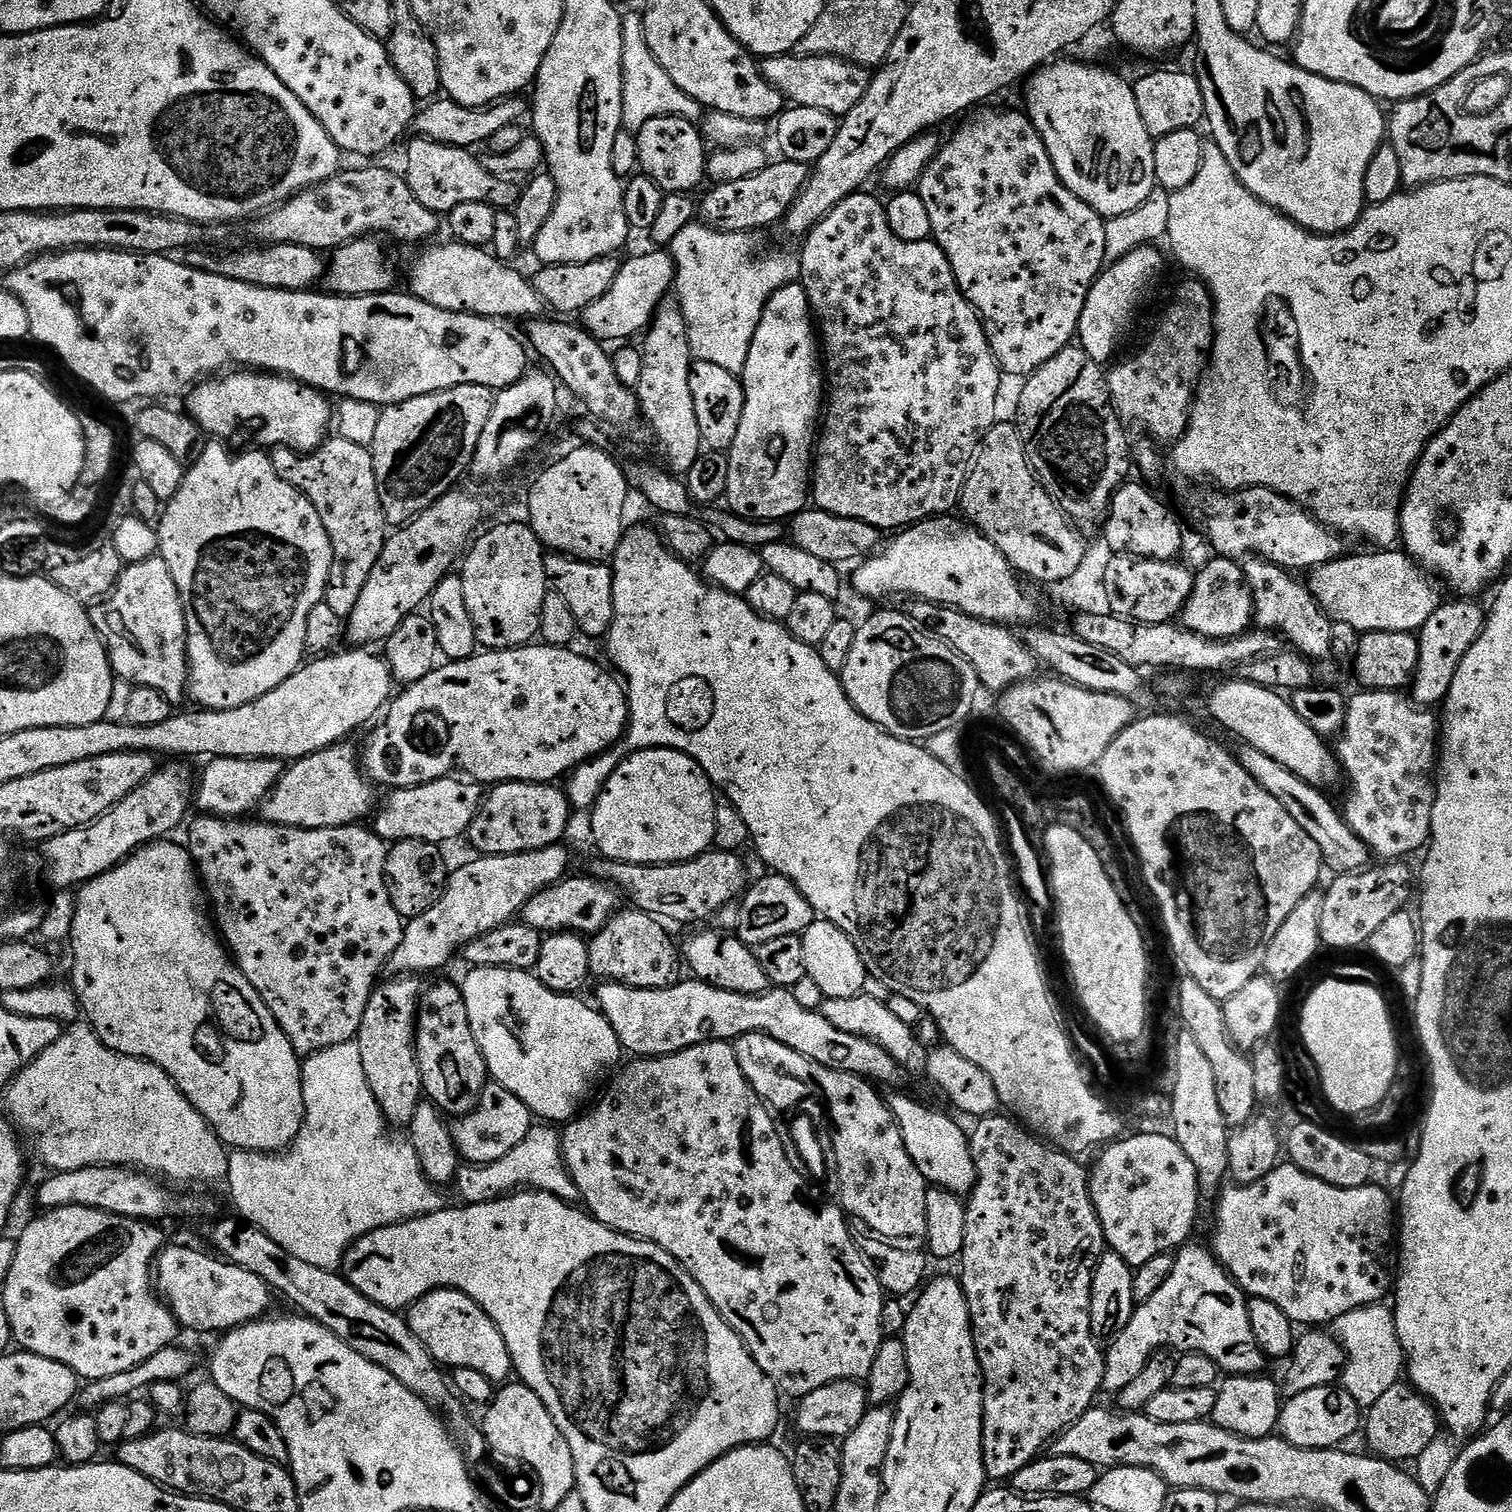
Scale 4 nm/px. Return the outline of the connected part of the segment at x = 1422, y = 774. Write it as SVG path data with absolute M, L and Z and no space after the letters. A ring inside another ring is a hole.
M1360 690L1357 693L1348 700L1344 729L1334 744L1346 782L1348 778L1348 797L1342 803L1342 815L1350 830L1366 842L1373 857L1396 862L1408 858L1404 856L1411 852L1419 853L1432 835L1438 775L1438 716L1432 713L1435 711L1417 704L1411 695L1399 691Z

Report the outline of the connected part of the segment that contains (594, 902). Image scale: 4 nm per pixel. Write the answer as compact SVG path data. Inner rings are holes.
M572 874L559 880L557 884L552 884L538 894L534 894L534 898L530 898L530 902L526 902L522 920L523 923L530 925L531 928L542 934L553 932L595 934L606 926L606 922L611 916L616 915L621 904L621 897L612 885L595 880L591 874L584 874L584 876Z

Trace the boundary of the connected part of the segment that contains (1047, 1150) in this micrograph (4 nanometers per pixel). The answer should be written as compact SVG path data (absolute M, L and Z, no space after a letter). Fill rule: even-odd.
M993 1114L985 1116L975 1121L976 1129L971 1129L968 1145L970 1146L970 1154L974 1158L974 1166L976 1167L976 1184L972 1187L970 1195L966 1200L966 1242L962 1246L958 1257L958 1265L960 1264L960 1272L958 1271L958 1279L964 1288L964 1297L968 1303L970 1310L970 1322L972 1323L972 1337L974 1338L974 1350L976 1357L980 1363L980 1372L984 1376L984 1421L982 1422L982 1458L984 1459L984 1474L989 1481L992 1482L1008 1482L1014 1474L1018 1474L1018 1470L1022 1470L1022 1466L1026 1466L1031 1460L1037 1459L1049 1447L1050 1441L1059 1436L1064 1429L1069 1428L1072 1423L1089 1408L1097 1403L1096 1395L1101 1395L1104 1386L1104 1352L1098 1343L1098 1337L1092 1332L1092 1323L1090 1322L1090 1306L1092 1305L1092 1273L1096 1271L1096 1264L1100 1257L1106 1251L1104 1242L1104 1231L1100 1225L1100 1219L1096 1213L1096 1208L1092 1204L1092 1195L1088 1189L1090 1172L1087 1167L1083 1168L1079 1164L1075 1155L1062 1152L1055 1146L1049 1146L1043 1139L1037 1138L1027 1127L1021 1126L1011 1115Z

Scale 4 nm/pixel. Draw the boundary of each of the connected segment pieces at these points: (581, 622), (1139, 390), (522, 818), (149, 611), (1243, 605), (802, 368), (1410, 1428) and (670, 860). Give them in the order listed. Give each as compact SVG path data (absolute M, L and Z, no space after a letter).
M549 551L544 558L544 569L551 591L562 594L574 613L579 635L607 637L612 629L614 614L614 578L607 563L594 560L578 560L562 552Z
M1188 278L1177 290L1164 317L1157 322L1144 349L1137 356L1121 364L1113 363L1107 369L1112 405L1125 425L1137 424L1145 428L1153 436L1153 441L1175 442L1184 435L1196 389L1210 363L1212 337L1215 334L1212 293L1203 280Z
M507 780L487 789L480 801L480 809L470 822L466 833L482 856L509 856L523 852L537 852L561 843L568 832L574 809L568 802L567 791L555 783L535 784L521 780Z
M158 554L146 558L137 564L125 567L118 578L112 595L91 609L92 624L100 631L100 638L108 649L108 660L112 663L112 671L121 680L133 686L150 686L163 694L173 706L180 706L186 700L188 690L188 635L186 634L186 618L182 598L178 594L178 586L174 586L174 578L170 574L170 566Z
M1212 558L1201 572L1195 573L1196 581L1182 613L1183 627L1194 634L1202 634L1211 640L1225 640L1242 636L1253 623L1252 588L1246 582L1243 567L1227 558Z
M799 282L787 284L785 288L778 290L770 298L770 302L762 314L762 322L758 322L758 330L754 334L754 342L750 342L750 354L746 358L746 366L742 373L742 383L744 385L744 417L738 426L738 434L734 438L730 449L730 475L728 477L726 504L738 516L776 518L781 515L779 512L783 510L784 504L800 504L796 506L804 506L807 505L804 503L809 503L810 477L814 472L814 445L818 440L817 424L821 419L822 405L826 400L826 376L822 371L822 352L818 347L818 332L814 327L812 307L803 284Z
M1401 1382L1390 1386L1386 1394L1375 1397L1367 1405L1366 1415L1362 1420L1362 1436L1368 1439L1368 1444L1377 1457L1389 1462L1415 1462L1422 1450L1441 1435L1442 1421L1436 1405L1416 1391L1411 1383Z
M647 748L641 752L629 754L627 758L610 774L606 786L600 791L600 796L596 799L596 804L590 810L592 816L592 840L596 843L596 848L601 857L606 860L617 860L623 864L677 864L693 860L695 856L700 856L713 847L712 839L714 838L714 810L718 799L717 789L714 787L712 779L704 773L702 766L694 762L686 754L682 754L673 748Z

